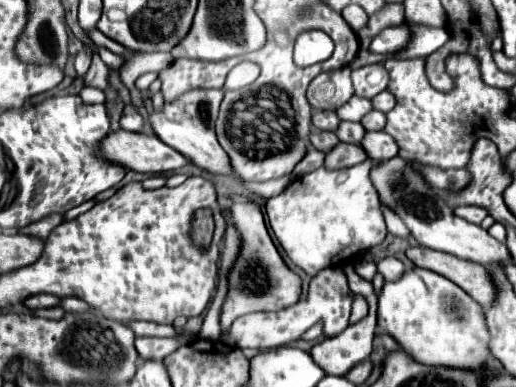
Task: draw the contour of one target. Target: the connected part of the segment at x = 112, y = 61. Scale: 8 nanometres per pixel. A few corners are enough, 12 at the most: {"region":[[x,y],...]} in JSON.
{"region":[[97,48],[97,54],[111,70],[121,70],[123,56]]}

